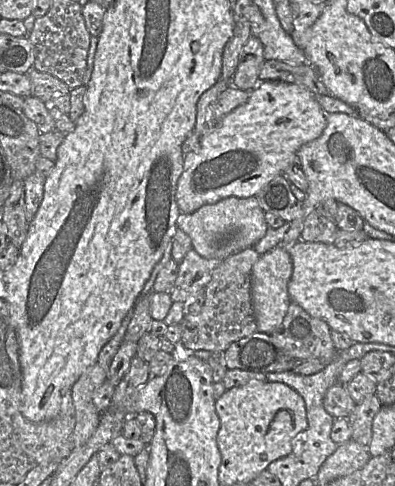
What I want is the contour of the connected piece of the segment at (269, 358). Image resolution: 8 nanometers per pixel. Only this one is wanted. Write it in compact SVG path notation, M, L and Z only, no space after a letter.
M258 331L231 343L224 356L228 369L255 373L291 371L297 360L279 346L273 336Z

